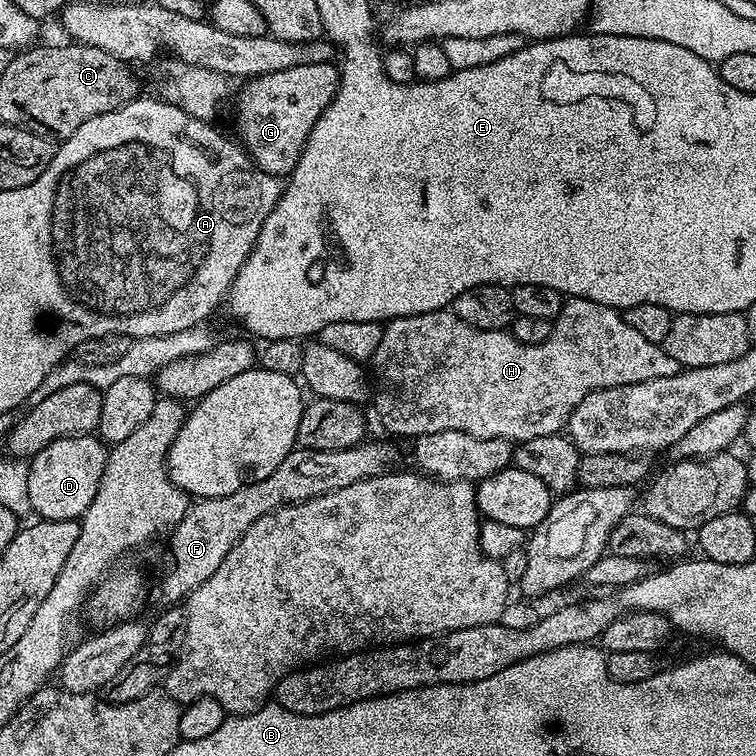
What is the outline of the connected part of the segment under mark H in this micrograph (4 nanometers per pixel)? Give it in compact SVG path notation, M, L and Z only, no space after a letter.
M577 296L565 299L559 314L556 315L550 338L546 338L546 342L542 342L538 346L526 346L522 342L518 342L508 330L502 332L478 330L474 326L462 322L462 318L458 318L451 310L399 316L398 319L387 321L384 324L382 342L378 342L378 350L374 350L370 367L372 367L372 370L370 368L370 376L374 381L374 398L376 394L376 416L386 431L393 432L393 434L388 433L393 437L412 436L411 438L419 438L438 434L442 430L458 430L462 434L474 434L474 438L498 438L509 442L557 435L567 425L570 414L578 406L578 402L582 402L582 398L586 398L586 394L590 394L594 390L613 388L614 386L630 386L638 382L650 382L654 378L670 378L682 371L680 364L674 362L674 358L670 358L670 354L665 348L654 342L646 342L646 338L642 338L642 334L636 333L631 326L626 326L623 315L617 309L602 306L598 302L590 302L586 298L578 298Z

